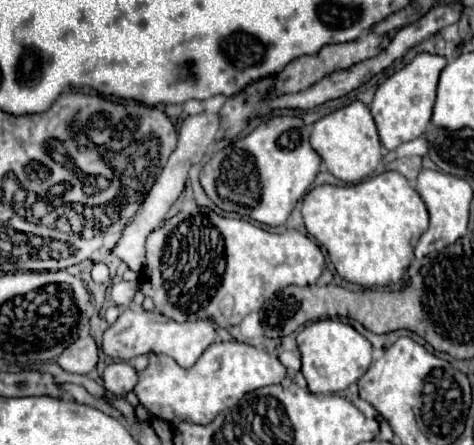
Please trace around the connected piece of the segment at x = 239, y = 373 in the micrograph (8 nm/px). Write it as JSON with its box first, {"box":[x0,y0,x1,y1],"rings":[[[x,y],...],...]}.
{"box":[134,309,286,425],"rings":[[[262,309],[248,313],[238,325],[234,327],[217,328],[217,337],[214,342],[204,351],[204,355],[198,359],[198,363],[190,369],[182,369],[174,359],[166,357],[166,355],[150,355],[150,365],[140,371],[140,381],[134,389],[140,405],[144,405],[148,409],[148,413],[152,417],[158,417],[162,421],[168,421],[170,425],[178,425],[180,421],[188,421],[188,423],[198,423],[198,425],[208,425],[214,421],[214,417],[218,413],[222,413],[224,409],[236,405],[236,401],[240,401],[246,393],[256,391],[260,387],[266,385],[278,385],[282,383],[282,379],[286,377],[286,367],[270,353],[266,353],[267,345],[278,345],[277,339],[267,339],[264,335],[264,325],[262,325]]]}

